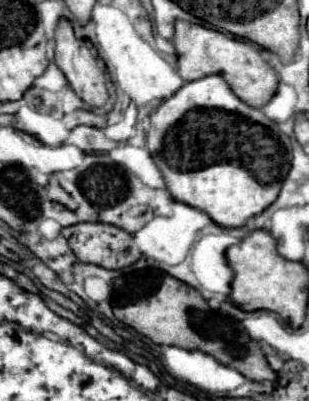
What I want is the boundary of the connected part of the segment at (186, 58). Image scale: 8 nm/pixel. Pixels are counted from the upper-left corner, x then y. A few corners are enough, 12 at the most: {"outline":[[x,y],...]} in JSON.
{"outline":[[177,21],[185,81],[217,73],[251,107],[277,91],[259,47]]}

